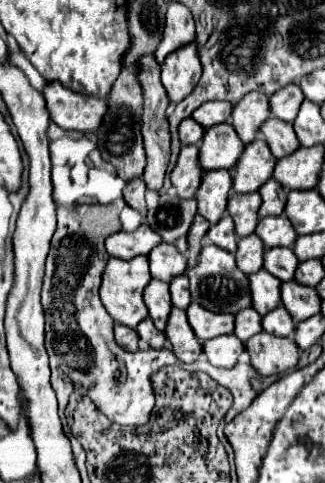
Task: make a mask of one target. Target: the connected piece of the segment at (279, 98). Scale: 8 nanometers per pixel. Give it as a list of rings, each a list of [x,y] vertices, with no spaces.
[[[286,85],[284,89],[278,89],[270,97],[270,111],[274,117],[292,123],[296,119],[296,113],[300,111],[300,105],[304,101],[304,93],[298,85]]]

